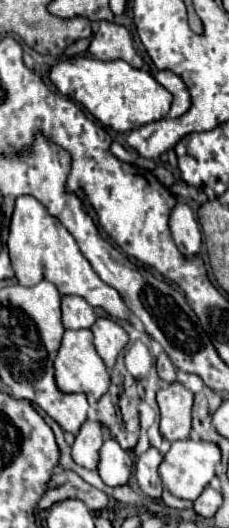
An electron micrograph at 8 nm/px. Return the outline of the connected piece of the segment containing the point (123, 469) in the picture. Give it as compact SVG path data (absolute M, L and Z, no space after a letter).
M106 439L100 449L100 463L98 463L100 479L108 487L128 485L132 467L134 467L134 463L132 463L128 451L124 451L114 439Z

